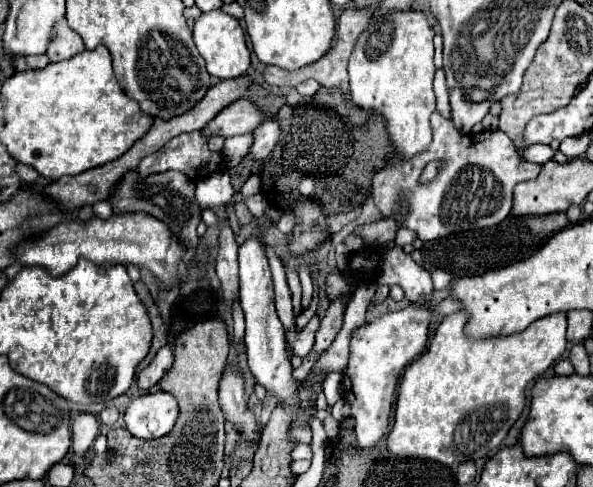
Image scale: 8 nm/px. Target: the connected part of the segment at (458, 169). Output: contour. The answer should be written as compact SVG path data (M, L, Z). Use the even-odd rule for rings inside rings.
M434 111L432 113L432 135L434 135L434 141L426 153L420 153L418 157L414 157L414 161L406 161L406 165L394 163L390 167L380 169L372 181L374 203L380 211L380 215L384 219L392 217L396 223L400 223L400 219L402 219L402 225L416 231L422 241L432 241L432 239L446 237L446 235L458 233L458 231L484 229L484 227L498 225L500 221L504 221L510 215L514 185L520 181L534 179L540 173L540 165L524 161L520 151L510 141L510 137L506 137L506 133L502 133L502 131L482 131L478 135L464 137L454 127L452 119ZM436 159L442 159L446 163L446 167L440 171L440 175L432 183L418 185L418 177L420 177L420 171L424 169L424 165L430 161L436 161Z

